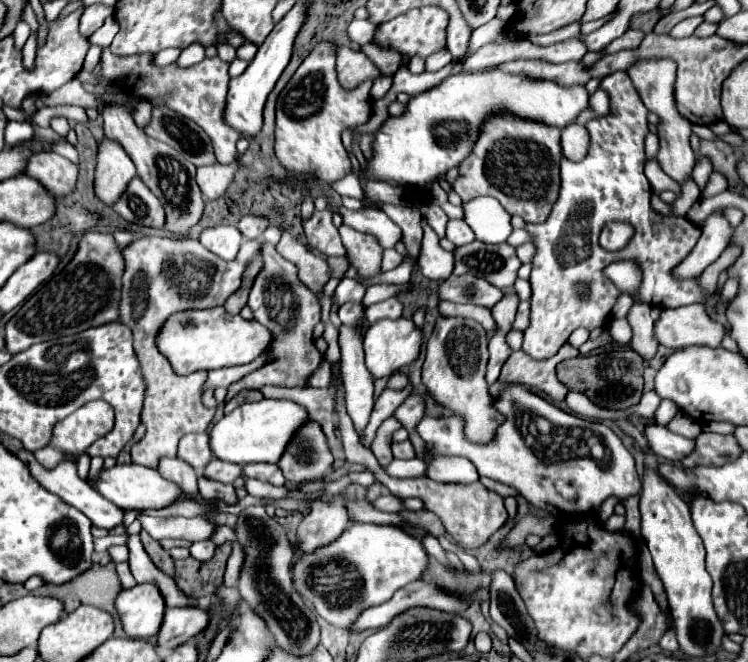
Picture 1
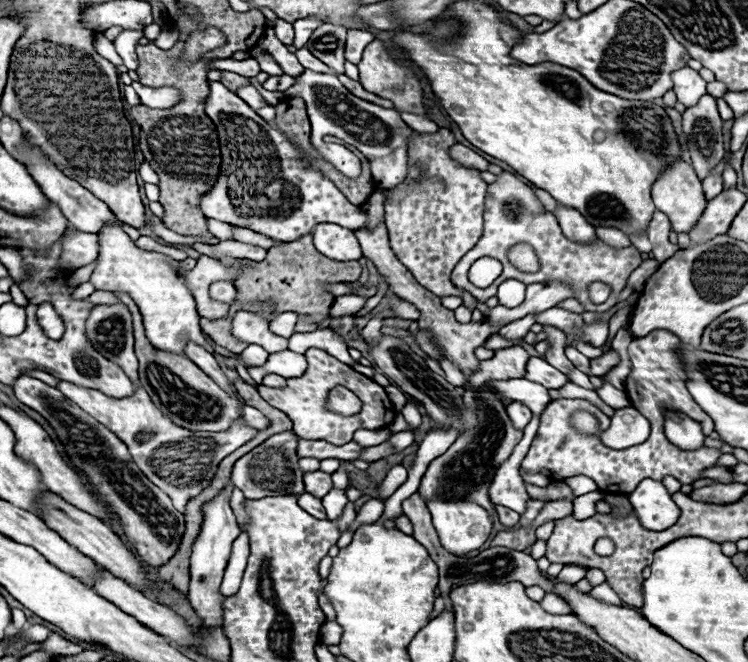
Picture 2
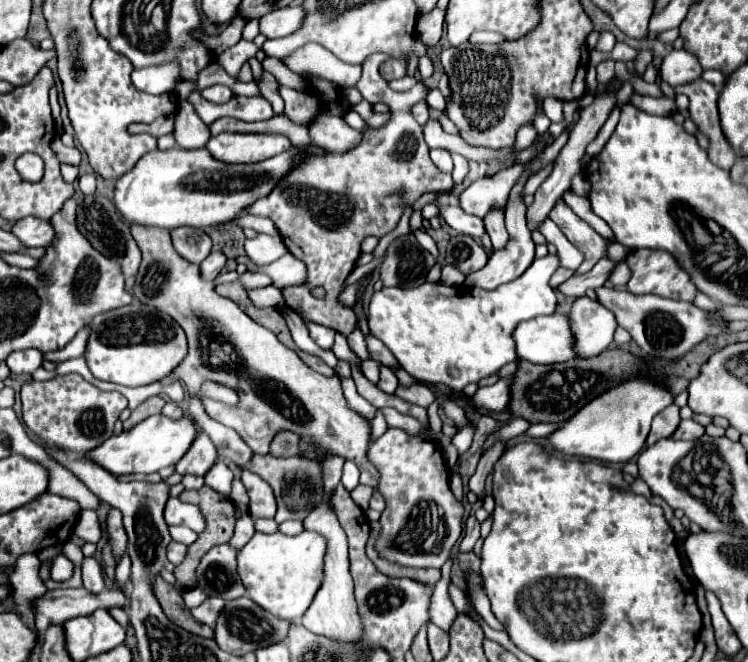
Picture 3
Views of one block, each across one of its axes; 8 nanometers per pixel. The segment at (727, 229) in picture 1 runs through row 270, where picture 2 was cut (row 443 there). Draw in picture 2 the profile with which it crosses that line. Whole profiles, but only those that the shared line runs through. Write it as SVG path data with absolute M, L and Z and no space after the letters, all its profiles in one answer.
M668 408L666 412L668 414L664 414L664 428L668 440L684 450L696 450L704 446L704 432L698 422L692 422L692 418L672 408Z

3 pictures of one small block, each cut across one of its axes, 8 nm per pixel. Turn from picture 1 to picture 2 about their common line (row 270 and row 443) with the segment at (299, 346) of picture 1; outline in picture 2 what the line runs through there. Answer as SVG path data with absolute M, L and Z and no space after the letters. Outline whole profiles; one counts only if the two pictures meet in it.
M284 430L278 434L272 434L262 444L258 444L254 450L250 450L246 456L242 456L232 470L232 484L244 492L246 498L258 500L264 496L286 496L286 494L302 494L304 482L302 482L302 470L298 466L300 456L296 454L298 438L292 430Z

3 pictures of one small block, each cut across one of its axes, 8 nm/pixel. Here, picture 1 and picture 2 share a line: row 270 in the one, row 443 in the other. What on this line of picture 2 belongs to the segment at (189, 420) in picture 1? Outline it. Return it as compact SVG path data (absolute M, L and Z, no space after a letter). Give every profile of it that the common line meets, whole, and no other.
M60 382L58 390L64 392L66 398L76 402L84 412L92 414L100 424L110 428L128 446L128 452L132 454L144 476L162 492L166 492L172 498L174 508L182 514L188 500L196 498L212 482L218 464L228 454L232 454L232 450L248 442L252 434L256 434L254 428L246 428L242 424L242 418L238 418L230 430L220 434L196 434L182 426L176 426L162 414L162 410L154 406L144 388L138 388L134 396L128 398L112 398L98 390L82 388L70 382Z

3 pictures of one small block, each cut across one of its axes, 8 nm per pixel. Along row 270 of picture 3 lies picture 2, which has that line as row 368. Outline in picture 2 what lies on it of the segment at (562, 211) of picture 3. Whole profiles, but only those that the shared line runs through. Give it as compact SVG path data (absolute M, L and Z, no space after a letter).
M566 346L566 356L568 356L568 360L578 368L578 370L588 370L588 358L584 356L584 354L580 354L576 348L572 348L572 346Z

